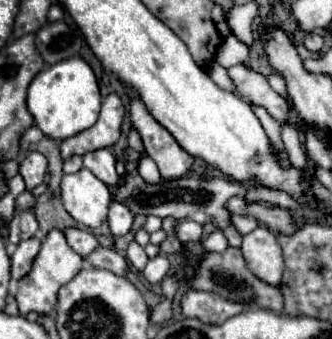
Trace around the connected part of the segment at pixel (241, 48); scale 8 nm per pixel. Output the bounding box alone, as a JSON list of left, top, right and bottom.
[215,33,249,67]

